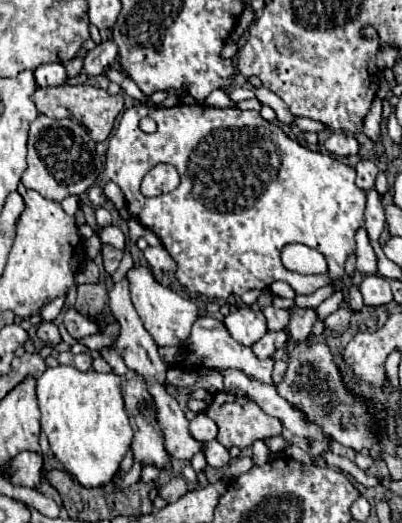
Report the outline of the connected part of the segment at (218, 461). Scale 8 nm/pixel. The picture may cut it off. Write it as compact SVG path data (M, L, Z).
M216 439L206 443L206 451L204 451L204 453L206 453L206 461L208 461L208 465L214 467L214 469L226 467L228 461L230 461L230 457L228 457L228 449L222 447Z

